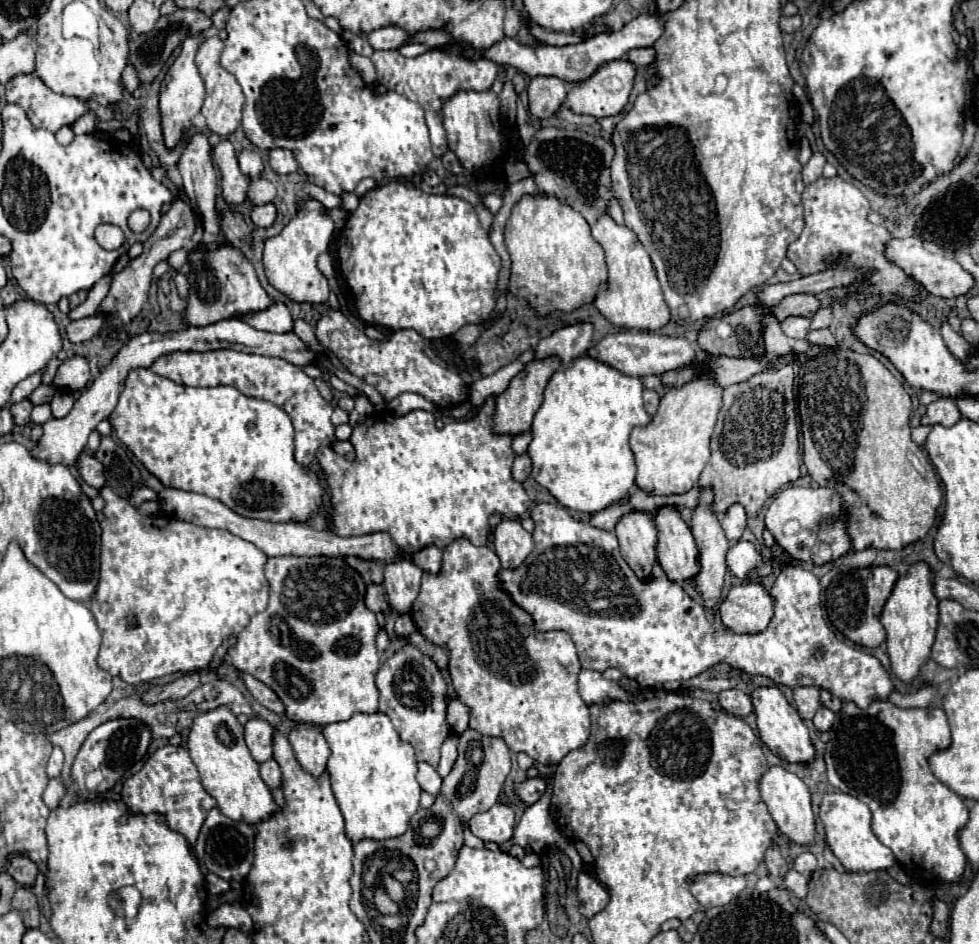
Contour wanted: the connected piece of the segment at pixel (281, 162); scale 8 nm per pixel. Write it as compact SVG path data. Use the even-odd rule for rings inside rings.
M270 150L268 152L268 164L278 174L290 174L298 170L298 162L294 160L294 154L290 150Z

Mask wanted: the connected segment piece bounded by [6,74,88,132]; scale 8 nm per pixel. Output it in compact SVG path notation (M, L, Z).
M20 74L20 76L14 76L12 80L8 80L6 82L6 102L22 106L28 120L36 128L44 128L44 130L50 130L50 132L56 132L62 126L72 126L84 112L88 112L88 106L86 106L84 100L54 94L36 74Z

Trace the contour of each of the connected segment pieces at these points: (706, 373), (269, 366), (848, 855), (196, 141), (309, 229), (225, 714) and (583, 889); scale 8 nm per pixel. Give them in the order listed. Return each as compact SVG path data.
M710 366L700 368L694 380L684 386L668 386L660 398L658 412L648 426L638 426L630 434L630 448L636 456L636 484L650 494L682 494L700 478L710 458L710 436L722 408L724 388L716 382Z
M230 348L208 352L172 352L170 356L160 356L154 360L150 370L186 386L234 386L250 398L266 400L284 408L294 424L294 458L302 466L310 466L314 462L314 454L320 446L330 446L336 442L334 424L330 422L332 406L320 396L314 378L282 358L246 354Z
M832 792L824 794L822 804L820 804L820 820L824 822L826 830L826 842L832 848L834 856L842 862L842 866L848 872L870 872L870 870L888 870L890 866L896 864L894 854L890 848L886 848L872 832L870 822L872 814L870 808L860 802L856 796L844 794L844 792Z
M192 134L190 142L186 146L186 150L182 152L182 158L178 162L178 170L184 178L184 192L190 200L190 206L196 214L196 218L200 220L200 226L204 228L206 234L214 234L218 236L220 232L220 216L216 212L216 170L214 170L214 162L212 162L212 146L208 144L208 138L204 134Z
M308 198L302 200L292 220L284 226L278 236L272 236L264 242L264 270L270 284L284 292L294 302L324 304L328 300L330 288L326 276L318 270L316 260L320 252L326 252L334 234L334 222L328 216L328 208L322 202Z
M218 706L194 720L188 736L188 750L200 772L204 790L218 802L218 810L224 816L256 826L278 812L270 788L258 774L258 762L250 756L244 742L244 728L226 706Z
M588 872L578 874L578 900L580 900L580 912L586 918L592 918L600 910L606 908L610 902L610 894L602 882L598 882Z

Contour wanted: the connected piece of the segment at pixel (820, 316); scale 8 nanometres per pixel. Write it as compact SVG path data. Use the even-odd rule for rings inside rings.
M832 304L830 306L826 306L826 308L820 308L818 312L816 312L816 316L812 318L812 330L816 330L816 328L828 328L830 326L830 318L832 318Z

